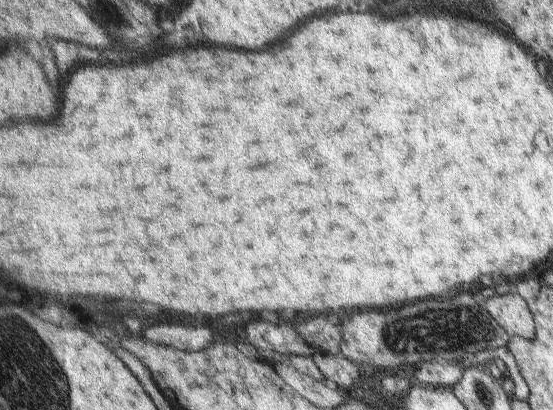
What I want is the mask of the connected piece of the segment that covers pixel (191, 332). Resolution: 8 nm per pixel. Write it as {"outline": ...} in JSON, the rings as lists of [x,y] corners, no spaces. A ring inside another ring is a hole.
{"outline":[[[157,324],[147,328],[147,338],[179,350],[205,350],[213,342],[213,330],[207,326],[181,326],[181,324]]]}

